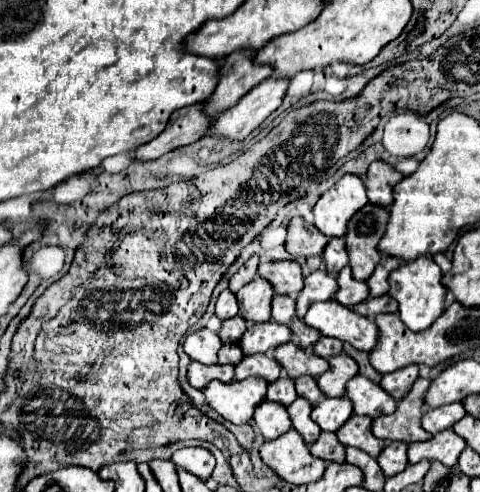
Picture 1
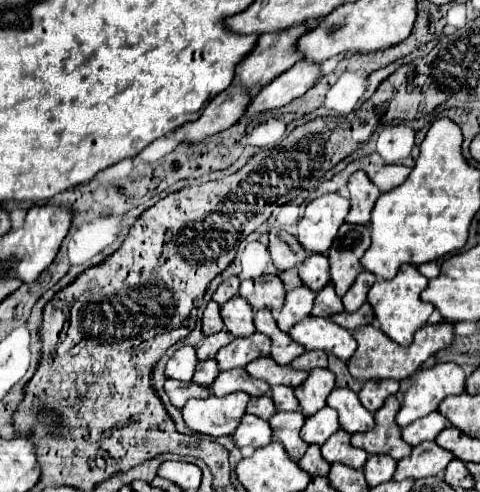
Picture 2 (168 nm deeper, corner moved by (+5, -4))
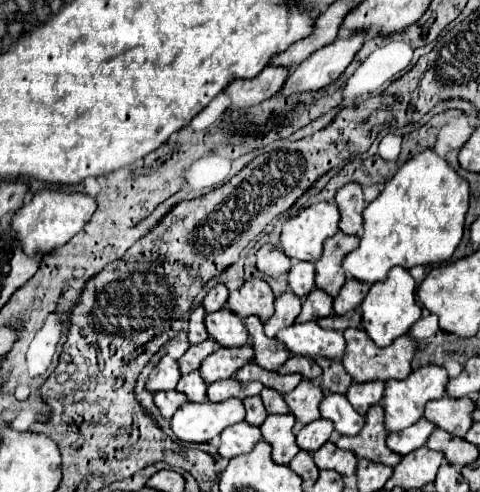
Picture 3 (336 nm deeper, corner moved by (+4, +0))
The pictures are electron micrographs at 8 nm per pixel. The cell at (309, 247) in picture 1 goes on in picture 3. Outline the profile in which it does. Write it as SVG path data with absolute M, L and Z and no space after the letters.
M263 244L259 250L257 250L257 260L255 260L255 266L271 276L271 278L279 278L279 276L285 276L291 268L293 260L291 258L285 258L285 252L273 244Z

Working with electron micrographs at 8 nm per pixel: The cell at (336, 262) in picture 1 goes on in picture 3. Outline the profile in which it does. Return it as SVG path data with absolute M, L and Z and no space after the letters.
M293 262L289 270L289 288L299 298L305 298L315 288L315 264L313 262Z

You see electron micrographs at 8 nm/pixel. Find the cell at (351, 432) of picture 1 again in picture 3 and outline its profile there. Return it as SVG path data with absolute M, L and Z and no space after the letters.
M327 442L325 446L321 446L321 450L313 454L313 460L321 470L323 468L337 470L343 476L353 476L357 468L357 456L349 450L337 448L333 442Z

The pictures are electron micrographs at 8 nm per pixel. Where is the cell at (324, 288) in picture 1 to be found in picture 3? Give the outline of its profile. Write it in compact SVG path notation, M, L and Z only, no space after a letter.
M289 290L283 292L275 300L275 314L265 322L265 334L273 338L281 328L291 326L299 316L299 312L301 312L301 298L293 298Z

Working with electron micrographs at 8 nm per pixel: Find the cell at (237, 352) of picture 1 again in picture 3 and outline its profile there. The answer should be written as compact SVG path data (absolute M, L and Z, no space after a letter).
M199 370L193 372L193 374L185 374L179 380L175 390L185 392L191 402L205 402L207 400L207 384L201 382L201 372Z

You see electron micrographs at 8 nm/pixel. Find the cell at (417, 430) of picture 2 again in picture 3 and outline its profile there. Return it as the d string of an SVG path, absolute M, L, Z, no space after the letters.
M421 418L419 422L415 422L413 426L401 430L401 432L391 432L387 446L393 452L405 456L405 454L417 450L419 446L423 446L433 430L435 430L435 426L427 418Z

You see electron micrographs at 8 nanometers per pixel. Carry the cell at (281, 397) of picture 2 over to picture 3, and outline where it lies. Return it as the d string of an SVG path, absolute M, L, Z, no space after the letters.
M265 388L261 392L261 398L263 398L263 404L265 404L265 408L267 408L269 414L285 414L285 412L289 412L289 406L285 406L283 396L277 394L277 390Z

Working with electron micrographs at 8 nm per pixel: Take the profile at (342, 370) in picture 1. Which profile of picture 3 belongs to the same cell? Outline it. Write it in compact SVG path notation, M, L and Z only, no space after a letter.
M303 380L293 392L283 396L291 408L291 414L299 424L309 424L319 416L319 404L323 400L323 388L317 382Z

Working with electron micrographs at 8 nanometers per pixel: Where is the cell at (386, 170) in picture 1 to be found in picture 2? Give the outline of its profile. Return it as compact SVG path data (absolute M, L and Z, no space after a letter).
M358 170L350 176L348 190L350 190L350 212L346 216L346 222L368 226L370 224L370 212L374 208L374 202L380 196L380 190L372 186L370 178L362 170Z

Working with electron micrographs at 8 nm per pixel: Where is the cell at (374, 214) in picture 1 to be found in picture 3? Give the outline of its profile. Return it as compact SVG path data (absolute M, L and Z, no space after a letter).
M341 232L325 240L325 246L323 246L325 250L321 258L315 262L317 288L325 290L333 298L339 294L341 286L345 284L345 272L341 268L341 262L353 248L357 248L357 242L359 242L359 236L341 234Z

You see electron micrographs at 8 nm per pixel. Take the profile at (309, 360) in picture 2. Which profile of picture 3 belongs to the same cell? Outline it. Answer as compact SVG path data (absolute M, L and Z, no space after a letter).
M291 356L279 368L279 374L293 374L293 372L299 372L299 374L303 374L309 380L315 380L317 376L321 376L321 368L319 368L319 364L313 358L297 358L297 356Z

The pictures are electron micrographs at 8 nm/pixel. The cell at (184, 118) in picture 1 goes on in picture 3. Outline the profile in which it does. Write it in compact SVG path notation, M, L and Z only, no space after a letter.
M267 66L257 74L257 78L239 78L237 82L231 82L225 88L225 94L231 98L231 108L241 110L245 106L255 106L257 102L263 102L265 98L271 98L277 94L287 80L289 70L283 66Z

